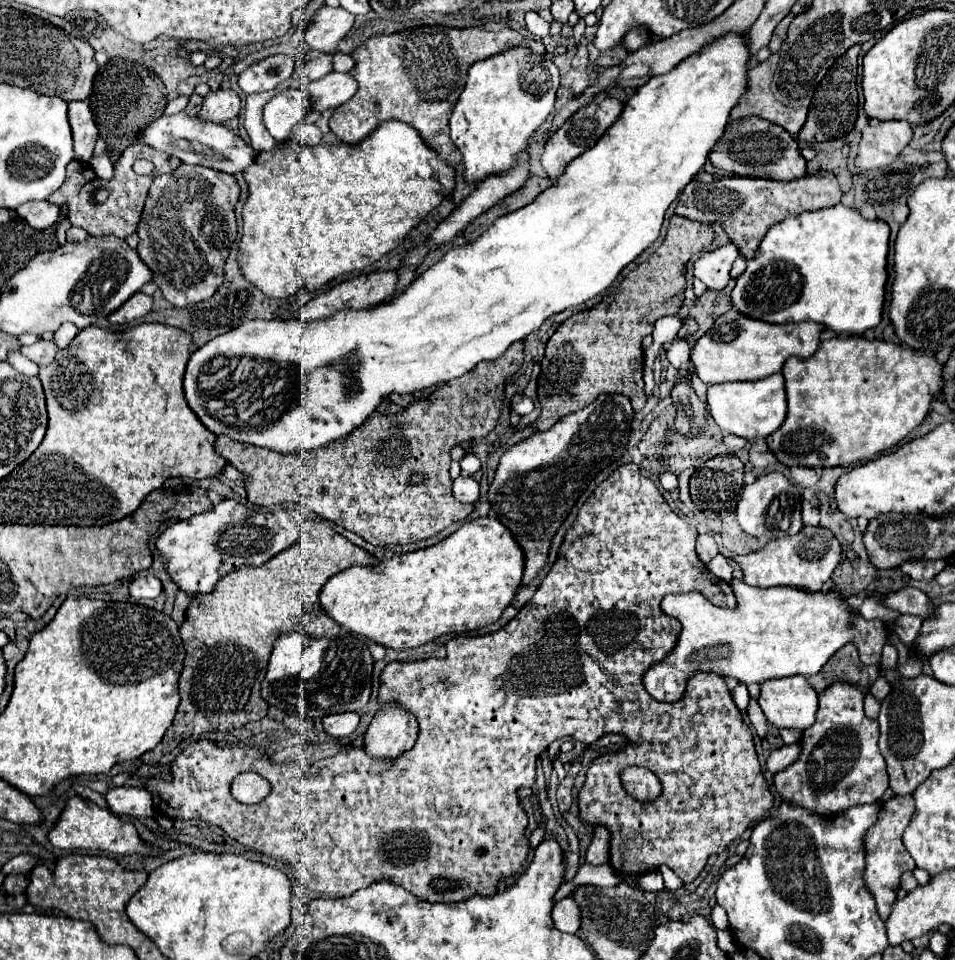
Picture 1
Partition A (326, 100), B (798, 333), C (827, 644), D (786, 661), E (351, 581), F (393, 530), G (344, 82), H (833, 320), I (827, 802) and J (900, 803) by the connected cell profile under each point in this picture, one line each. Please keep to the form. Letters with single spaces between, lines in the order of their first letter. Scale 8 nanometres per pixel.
A G
B
C D
E
F
H
I
J

